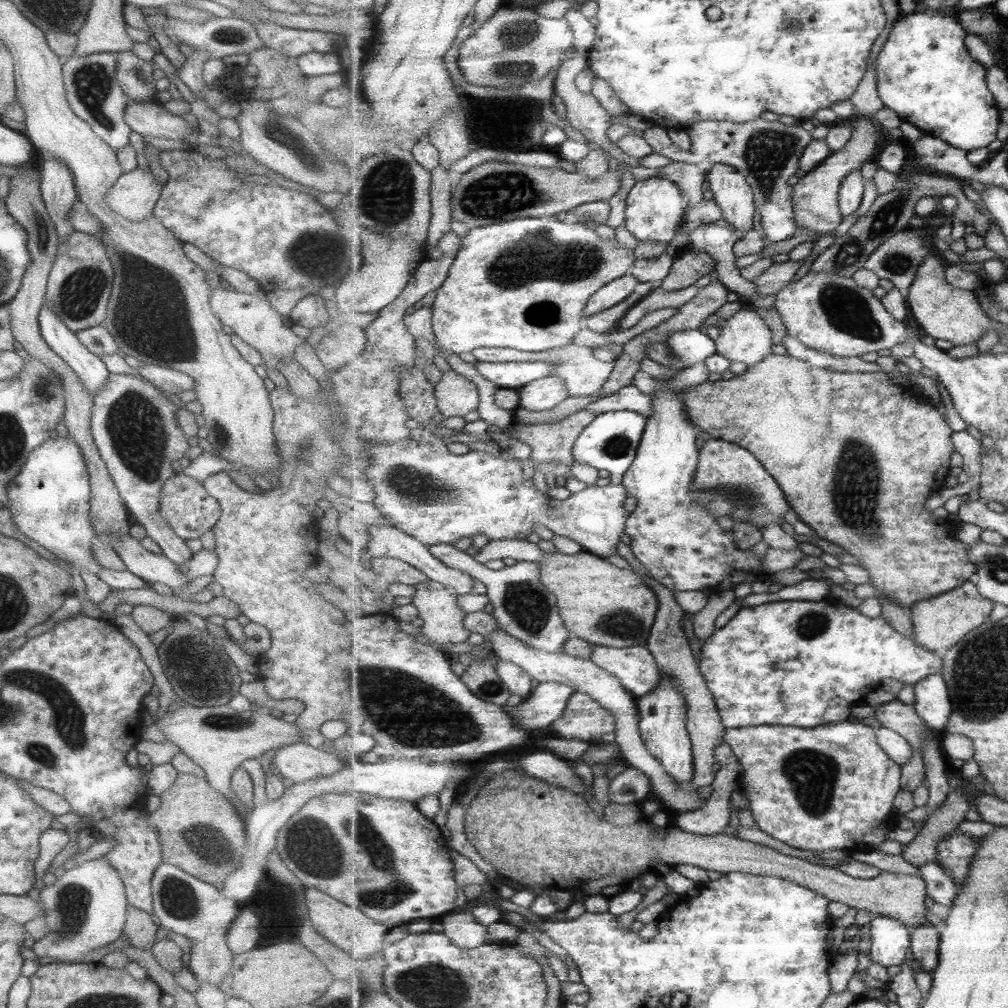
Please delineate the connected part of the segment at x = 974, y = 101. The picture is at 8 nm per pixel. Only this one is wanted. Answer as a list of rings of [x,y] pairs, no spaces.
[[[916,11],[903,15],[892,26],[888,39],[882,46],[882,50],[878,56],[877,89],[879,89],[879,97],[883,100],[883,103],[885,103],[885,107],[892,109],[900,117],[902,122],[914,124],[917,128],[924,130],[925,134],[937,139],[942,139],[955,148],[970,151],[978,148],[988,148],[997,140],[997,128],[999,128],[999,124],[1002,122],[1002,110],[999,109],[998,103],[995,101],[995,97],[993,97],[987,83],[987,73],[989,69],[985,67],[984,64],[977,62],[967,48],[966,38],[968,34],[965,27],[958,21],[956,15],[929,14]]]

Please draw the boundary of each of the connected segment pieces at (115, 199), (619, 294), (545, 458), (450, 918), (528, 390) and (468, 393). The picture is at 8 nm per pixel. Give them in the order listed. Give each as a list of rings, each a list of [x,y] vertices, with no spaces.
[[[135,167],[122,172],[115,184],[106,192],[105,206],[111,212],[133,222],[153,216],[153,206],[159,198],[163,184],[151,171]]]
[[[631,274],[615,279],[601,287],[595,295],[589,299],[588,306],[584,310],[583,318],[599,314],[608,308],[613,308],[621,301],[629,298],[630,294],[636,291],[637,285],[640,283],[638,278]]]
[[[583,409],[565,417],[559,422],[538,423],[534,425],[525,425],[523,423],[516,422],[512,424],[513,432],[511,430],[511,438],[524,442],[532,449],[530,460],[533,460],[533,464],[535,465],[533,465],[534,474],[531,481],[535,484],[537,490],[539,490],[542,494],[547,495],[549,493],[549,488],[545,483],[544,475],[536,470],[536,464],[541,464],[541,462],[556,462],[567,464],[567,466],[572,468],[573,463],[575,462],[575,443],[579,440],[581,433],[588,428],[588,426],[592,423],[592,420],[597,416],[599,416],[599,414],[596,414],[596,412]]]
[[[462,908],[440,919],[443,932],[461,948],[477,948],[489,942],[489,927],[481,924],[472,911],[464,911]]]
[[[553,375],[531,382],[519,391],[520,406],[533,412],[553,410],[557,404],[561,404],[570,396],[567,381]]]
[[[453,369],[441,374],[433,387],[437,410],[445,416],[461,416],[478,410],[481,404],[479,387],[469,378]]]

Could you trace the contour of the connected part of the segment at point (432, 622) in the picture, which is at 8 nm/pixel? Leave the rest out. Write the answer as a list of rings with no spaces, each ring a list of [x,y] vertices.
[[[431,580],[415,588],[412,603],[419,609],[419,616],[424,622],[422,635],[439,646],[461,644],[469,640],[471,630],[464,626],[467,612],[461,608],[456,594]]]

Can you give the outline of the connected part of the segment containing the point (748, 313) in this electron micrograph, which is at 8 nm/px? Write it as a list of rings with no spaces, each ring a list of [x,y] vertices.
[[[739,309],[721,324],[716,347],[731,362],[742,362],[747,368],[761,363],[773,352],[774,334],[754,310]]]

